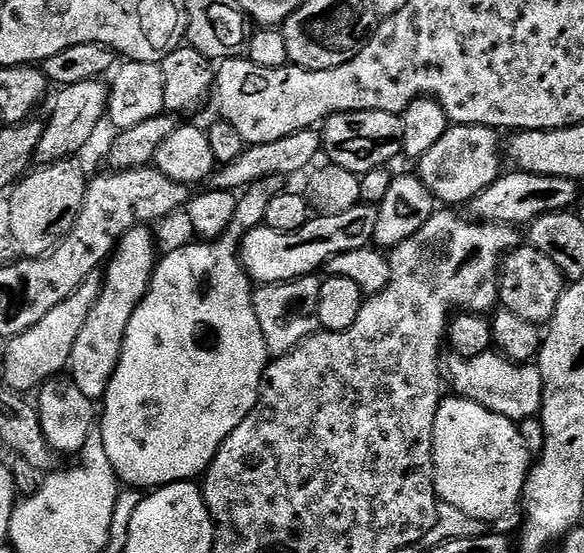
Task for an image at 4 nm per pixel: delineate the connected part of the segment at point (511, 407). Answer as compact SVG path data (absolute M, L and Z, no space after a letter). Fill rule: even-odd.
M444 339L430 348L431 365L439 371L442 379L447 379L454 394L467 400L473 400L491 412L497 412L507 419L520 423L528 417L537 417L541 412L543 397L543 379L541 370L536 367L520 369L498 363L493 359L484 361L481 355L466 355L455 351L451 343Z

